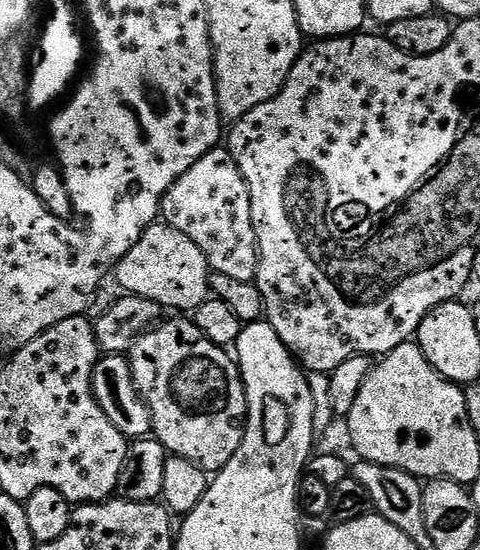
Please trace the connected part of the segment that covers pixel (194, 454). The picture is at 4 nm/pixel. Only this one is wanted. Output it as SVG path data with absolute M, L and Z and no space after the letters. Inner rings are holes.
M174 318L178 319L170 319L167 323L165 321L159 322L153 329L142 332L137 341L134 342L133 347L128 352L132 377L134 384L138 387L138 394L142 396L146 408L150 410L150 426L153 438L166 446L166 450L171 456L186 458L188 462L194 463L206 473L217 473L222 470L224 465L228 465L228 461L232 461L236 449L240 449L240 441L246 435L246 390L242 384L242 375L238 371L235 356L227 348L218 347L212 341L208 341L208 337L204 337L204 333L195 325L193 318Z

